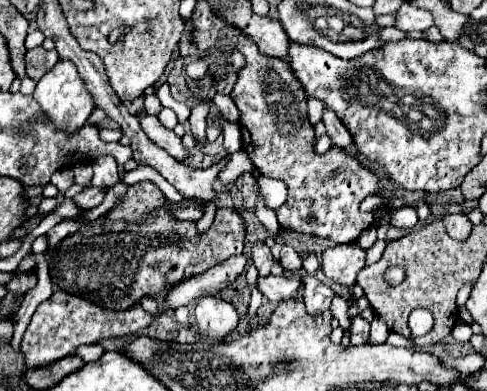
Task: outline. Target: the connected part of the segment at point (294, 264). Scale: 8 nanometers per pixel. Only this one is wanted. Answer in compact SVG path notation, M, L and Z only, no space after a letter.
M285 245L281 249L281 257L279 257L279 265L283 269L289 269L289 271L295 271L295 269L301 269L301 257L297 251L293 251L291 245Z

